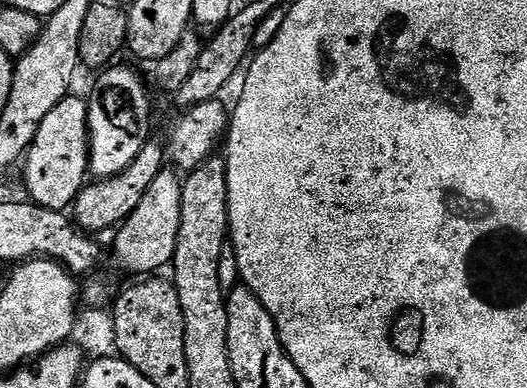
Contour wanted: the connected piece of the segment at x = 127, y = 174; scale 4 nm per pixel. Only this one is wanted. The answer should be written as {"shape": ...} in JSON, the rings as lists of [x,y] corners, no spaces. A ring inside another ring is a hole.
{"shape":[[[152,138],[147,145],[133,158],[133,162],[125,170],[121,170],[116,176],[96,179],[88,183],[79,191],[79,196],[73,205],[73,219],[82,231],[88,234],[99,234],[95,232],[107,232],[118,229],[123,221],[128,220],[137,210],[141,198],[153,186],[159,172],[165,168],[165,148],[158,139]],[[164,160],[164,164],[163,164]],[[95,183],[95,184],[94,184]],[[111,228],[111,229],[110,229]]]}

